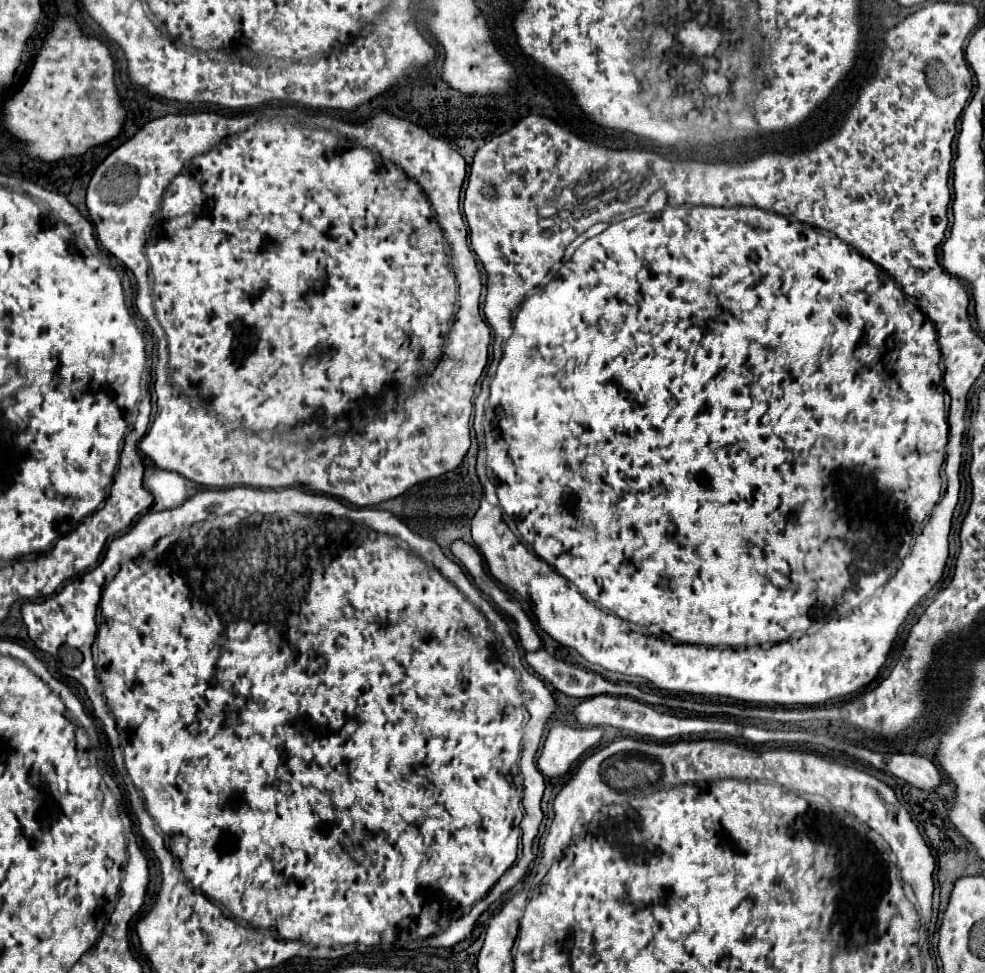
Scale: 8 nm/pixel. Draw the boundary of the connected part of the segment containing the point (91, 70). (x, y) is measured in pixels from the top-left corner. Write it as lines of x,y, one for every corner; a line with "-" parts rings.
57,14
49,34
43,38
25,84
3,104
1,122
5,130
23,144
23,154
45,164
83,156
87,150
113,140
125,124
125,106
115,86
115,62
109,48
101,40
85,36
71,14

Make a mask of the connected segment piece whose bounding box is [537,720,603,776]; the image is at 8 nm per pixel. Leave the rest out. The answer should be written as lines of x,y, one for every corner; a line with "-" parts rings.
561,720
550,726
543,752
537,760
539,770
545,776
559,776
577,760
585,750
593,748
603,736
603,728
573,728

